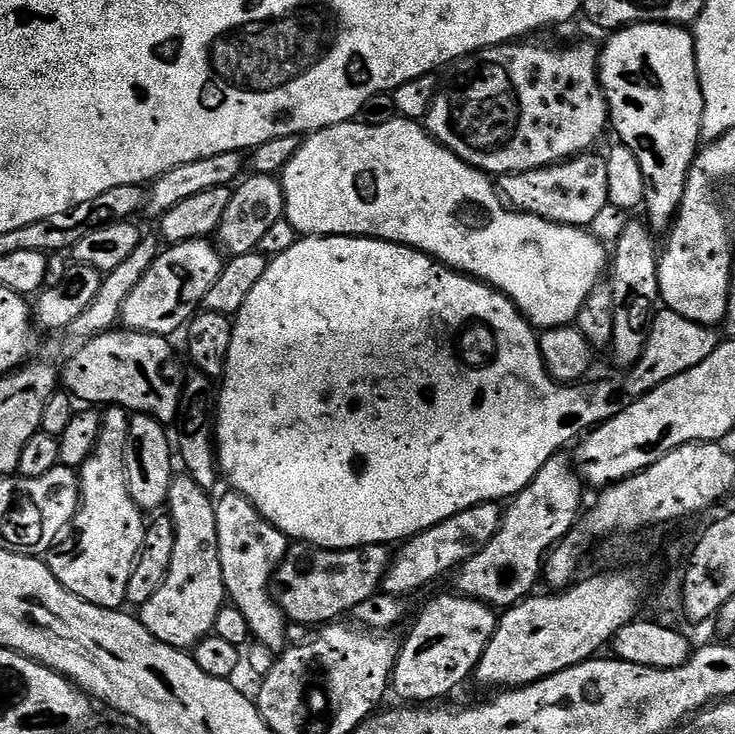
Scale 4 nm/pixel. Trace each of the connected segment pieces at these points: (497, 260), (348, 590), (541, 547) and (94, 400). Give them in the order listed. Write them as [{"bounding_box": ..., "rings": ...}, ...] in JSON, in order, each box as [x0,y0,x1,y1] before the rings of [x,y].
[{"bounding_box":[282,118,610,330],"rings":[[[397,118],[386,122],[386,126],[370,126],[363,122],[349,122],[347,124],[335,124],[322,129],[321,132],[311,133],[301,143],[298,154],[294,154],[294,158],[290,158],[290,162],[284,167],[282,183],[284,185],[286,219],[296,227],[297,233],[304,236],[366,236],[373,240],[388,240],[392,244],[415,248],[417,252],[424,252],[431,256],[433,260],[439,260],[448,268],[453,268],[456,272],[463,272],[464,275],[471,276],[473,280],[480,280],[484,284],[489,284],[491,288],[496,288],[510,297],[518,311],[537,330],[563,328],[571,325],[580,312],[580,307],[586,302],[586,298],[590,298],[590,294],[596,289],[596,285],[601,283],[603,276],[600,275],[603,272],[605,275],[610,264],[609,249],[597,240],[591,231],[583,228],[571,228],[565,224],[555,224],[525,212],[510,210],[489,173],[479,172],[478,169],[462,162],[462,158],[458,158],[450,149],[443,148],[429,134],[423,123],[414,120]]]},{"bounding_box":[272,542,393,626],"rings":[[[296,542],[288,549],[284,561],[278,566],[278,570],[272,576],[272,597],[274,602],[285,617],[293,625],[316,624],[315,626],[327,626],[339,621],[343,612],[355,613],[356,607],[366,598],[377,595],[384,583],[384,575],[388,567],[392,565],[393,553],[386,544],[364,544],[361,548],[321,548],[314,550],[313,545]]]},{"bounding_box":[455,454,586,610],"rings":[[[557,454],[538,470],[538,474],[528,483],[518,495],[511,497],[510,503],[502,512],[500,529],[494,538],[474,558],[470,558],[466,563],[461,564],[455,573],[455,591],[461,596],[468,596],[472,600],[481,600],[482,603],[491,606],[496,610],[507,610],[519,604],[521,600],[528,599],[537,591],[536,583],[539,585],[544,571],[544,560],[549,552],[560,543],[564,537],[572,533],[572,529],[577,527],[582,516],[580,503],[584,500],[586,485],[580,478],[579,472],[573,457],[568,454]]]},{"bounding_box":[62,332,186,425],"rings":[[[103,332],[67,357],[65,364],[68,365],[62,368],[63,387],[81,405],[126,408],[129,413],[153,416],[161,424],[171,425],[171,420],[173,423],[180,415],[180,395],[186,379],[172,342],[169,337],[149,332]]]}]

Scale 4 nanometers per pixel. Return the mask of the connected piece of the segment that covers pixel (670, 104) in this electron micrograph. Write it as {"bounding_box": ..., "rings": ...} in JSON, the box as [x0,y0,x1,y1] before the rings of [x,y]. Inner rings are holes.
{"bounding_box":[599,24,704,234],"rings":[[[632,24],[629,28],[619,29],[607,37],[606,43],[603,45],[602,51],[599,53],[600,58],[600,85],[606,94],[606,102],[608,103],[608,117],[610,119],[610,128],[623,147],[630,149],[634,154],[634,158],[638,158],[638,166],[642,166],[642,174],[646,178],[646,198],[642,205],[643,211],[648,211],[646,215],[646,223],[653,233],[664,234],[672,226],[672,221],[676,219],[676,213],[682,206],[682,198],[686,194],[686,186],[688,185],[688,176],[692,173],[692,164],[696,161],[696,153],[701,147],[700,127],[702,126],[702,110],[704,103],[702,102],[702,90],[698,82],[698,70],[696,69],[696,37],[687,27],[679,24]]]}

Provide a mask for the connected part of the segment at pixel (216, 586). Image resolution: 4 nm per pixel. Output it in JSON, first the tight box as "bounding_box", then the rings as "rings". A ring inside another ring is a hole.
{"bounding_box":[138,474,226,650],"rings":[[[187,474],[175,477],[166,505],[174,530],[174,558],[166,582],[158,586],[158,594],[150,602],[139,605],[138,618],[158,642],[185,650],[195,649],[216,631],[218,614],[226,606],[222,562],[218,554],[218,522],[216,506],[209,489],[198,486]]]}

